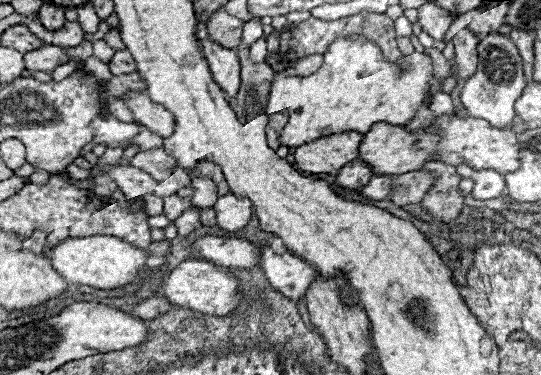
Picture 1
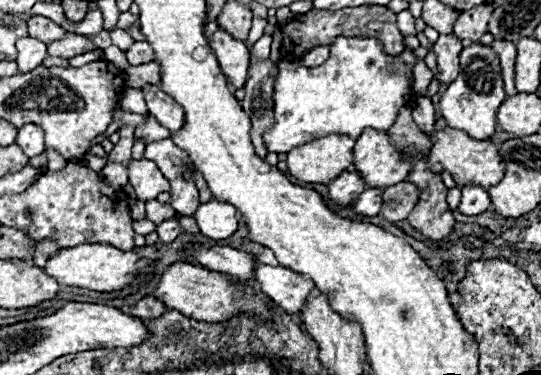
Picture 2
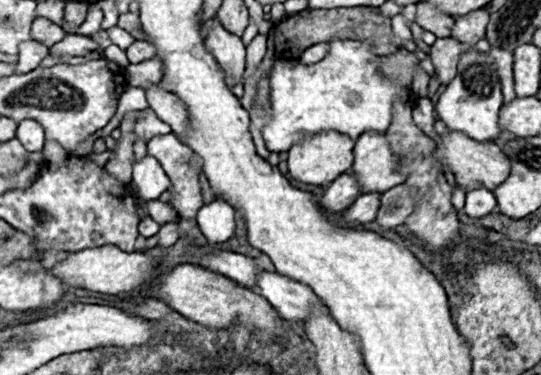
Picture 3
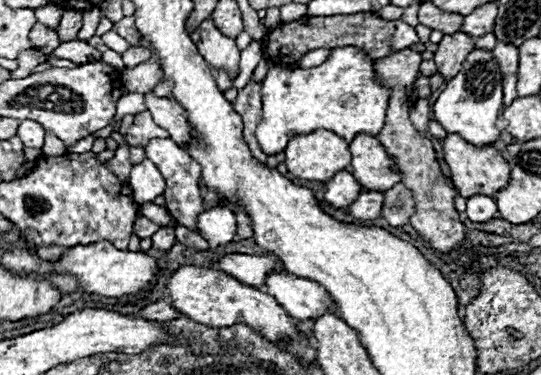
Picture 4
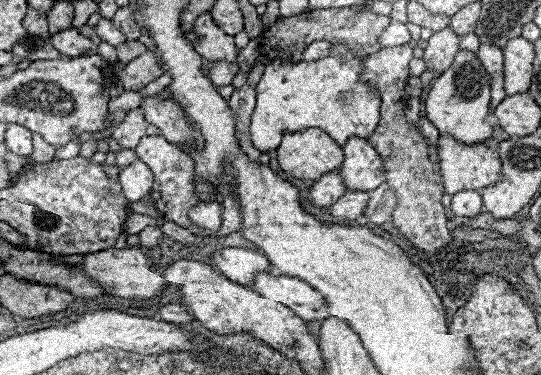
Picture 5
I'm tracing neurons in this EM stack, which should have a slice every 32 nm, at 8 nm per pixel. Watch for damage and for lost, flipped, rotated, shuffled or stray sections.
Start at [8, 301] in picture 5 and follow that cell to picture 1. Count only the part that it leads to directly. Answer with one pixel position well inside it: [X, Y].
[18, 279]

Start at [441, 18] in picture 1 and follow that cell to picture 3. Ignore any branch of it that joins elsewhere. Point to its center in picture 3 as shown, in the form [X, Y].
[441, 26]

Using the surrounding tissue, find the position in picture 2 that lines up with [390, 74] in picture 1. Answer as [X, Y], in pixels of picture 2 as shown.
[373, 78]

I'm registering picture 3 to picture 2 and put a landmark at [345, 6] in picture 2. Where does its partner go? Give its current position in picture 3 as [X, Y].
[339, 5]

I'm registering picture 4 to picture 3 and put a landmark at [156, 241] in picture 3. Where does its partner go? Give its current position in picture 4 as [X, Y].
[152, 242]

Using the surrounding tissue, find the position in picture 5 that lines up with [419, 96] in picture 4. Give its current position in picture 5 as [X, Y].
[411, 93]

